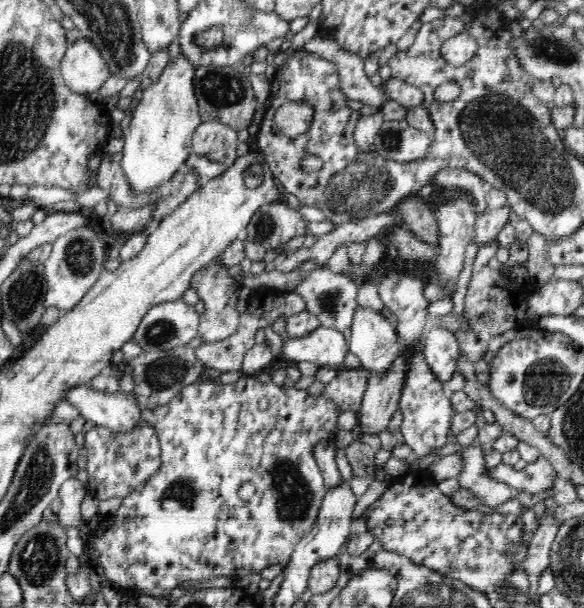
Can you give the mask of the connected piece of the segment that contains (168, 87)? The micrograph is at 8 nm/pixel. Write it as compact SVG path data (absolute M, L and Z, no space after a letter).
M179 57L175 65L164 68L159 81L143 90L143 99L132 111L130 132L124 135L120 164L133 190L153 190L174 177L173 173L177 173L191 155L191 141L201 122L192 82L196 66L188 57Z

